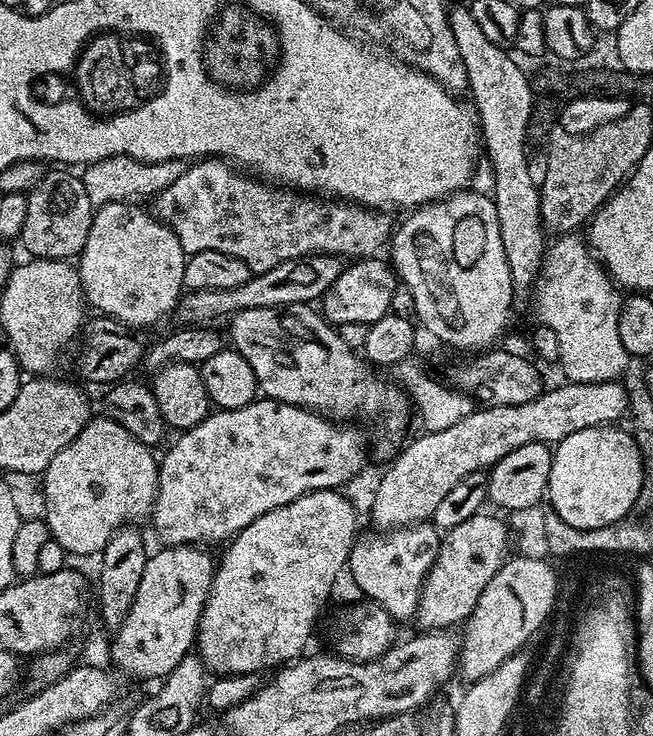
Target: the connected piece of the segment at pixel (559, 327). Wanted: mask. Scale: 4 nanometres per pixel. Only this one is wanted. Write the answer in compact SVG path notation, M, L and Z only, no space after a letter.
M564 234L553 240L556 241L547 245L544 263L540 265L534 301L539 323L554 330L554 338L558 338L558 365L573 384L620 380L630 363L618 335L621 293L583 235Z

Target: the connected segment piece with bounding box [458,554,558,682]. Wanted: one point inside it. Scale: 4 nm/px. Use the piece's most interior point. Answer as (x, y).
(516, 603)

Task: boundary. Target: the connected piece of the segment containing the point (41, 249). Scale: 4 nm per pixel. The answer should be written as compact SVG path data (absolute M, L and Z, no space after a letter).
M72 170L45 171L42 182L27 193L26 222L22 222L19 243L24 244L27 255L42 260L71 261L79 257L90 234L94 205L86 195L86 186Z

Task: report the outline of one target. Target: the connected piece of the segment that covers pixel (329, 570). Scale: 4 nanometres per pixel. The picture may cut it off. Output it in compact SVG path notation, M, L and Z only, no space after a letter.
M330 488L318 490L317 492L306 492L298 498L294 498L294 502L286 502L286 506L278 506L274 510L254 518L254 522L250 522L250 526L246 526L237 536L232 537L230 543L225 547L229 548L225 550L224 557L220 560L220 565L217 568L215 565L212 572L210 594L206 598L206 606L196 631L195 647L198 649L198 655L203 660L204 665L213 673L225 676L246 675L248 672L259 673L261 671L260 668L273 667L272 669L275 669L277 666L295 661L305 651L303 648L307 646L308 639L312 636L312 627L315 626L316 619L319 618L320 611L323 610L324 603L327 602L328 595L331 594L332 587L335 586L340 572L342 576L342 573L345 571L348 555L358 535L358 529L356 529L356 508L343 496L344 494L343 491Z

